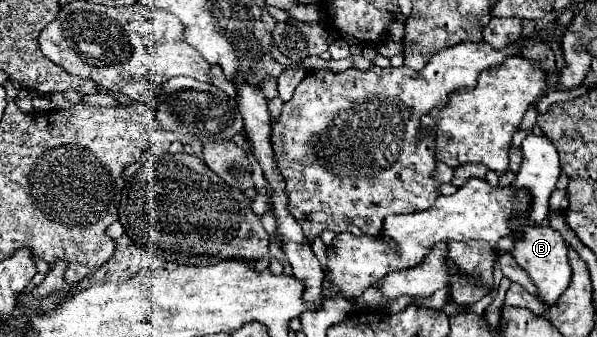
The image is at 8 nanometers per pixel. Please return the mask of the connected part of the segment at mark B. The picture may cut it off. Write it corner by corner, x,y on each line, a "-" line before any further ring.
525,226
523,232
515,240
515,248
513,248
511,254
513,254
515,262
521,264
521,268
527,270
529,278
535,282
535,286
537,286
539,294
543,296
545,304
549,304
549,306
555,304
571,282
571,266
569,266
569,258
567,258
567,244
561,238
561,234
555,232
549,226

